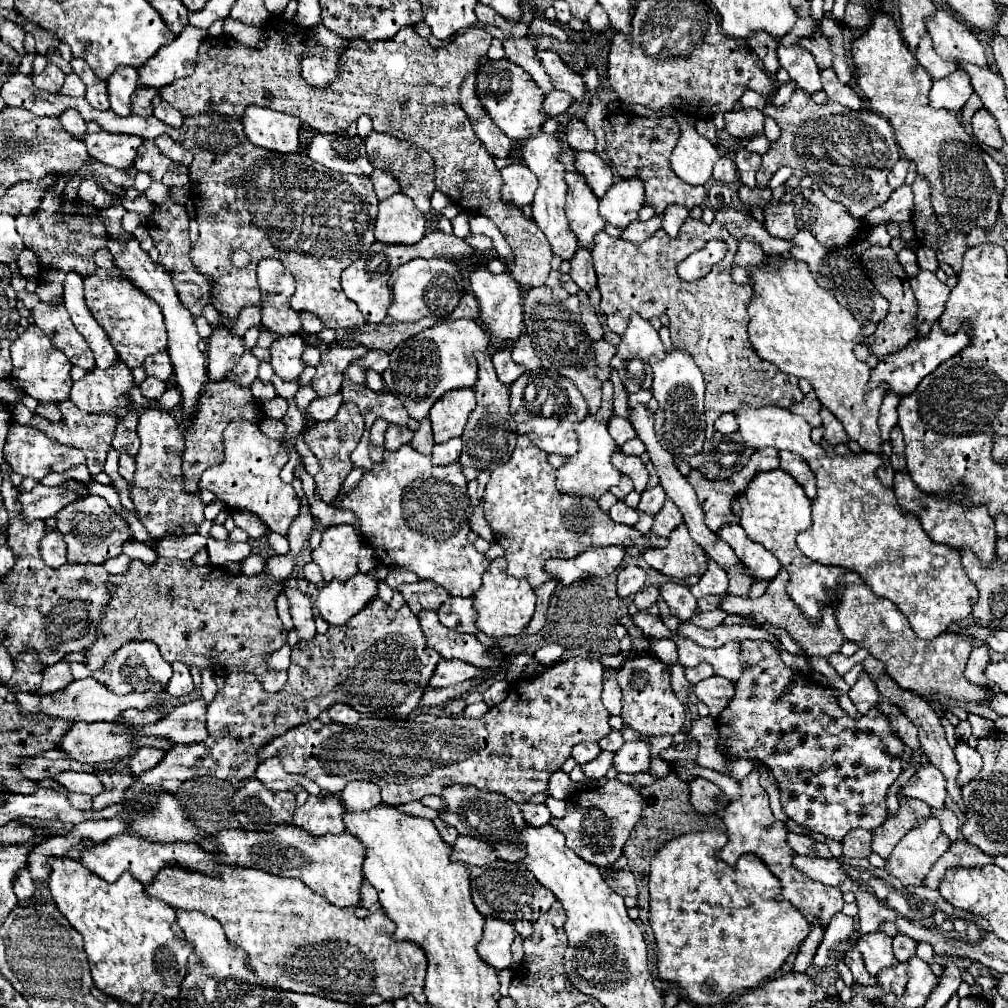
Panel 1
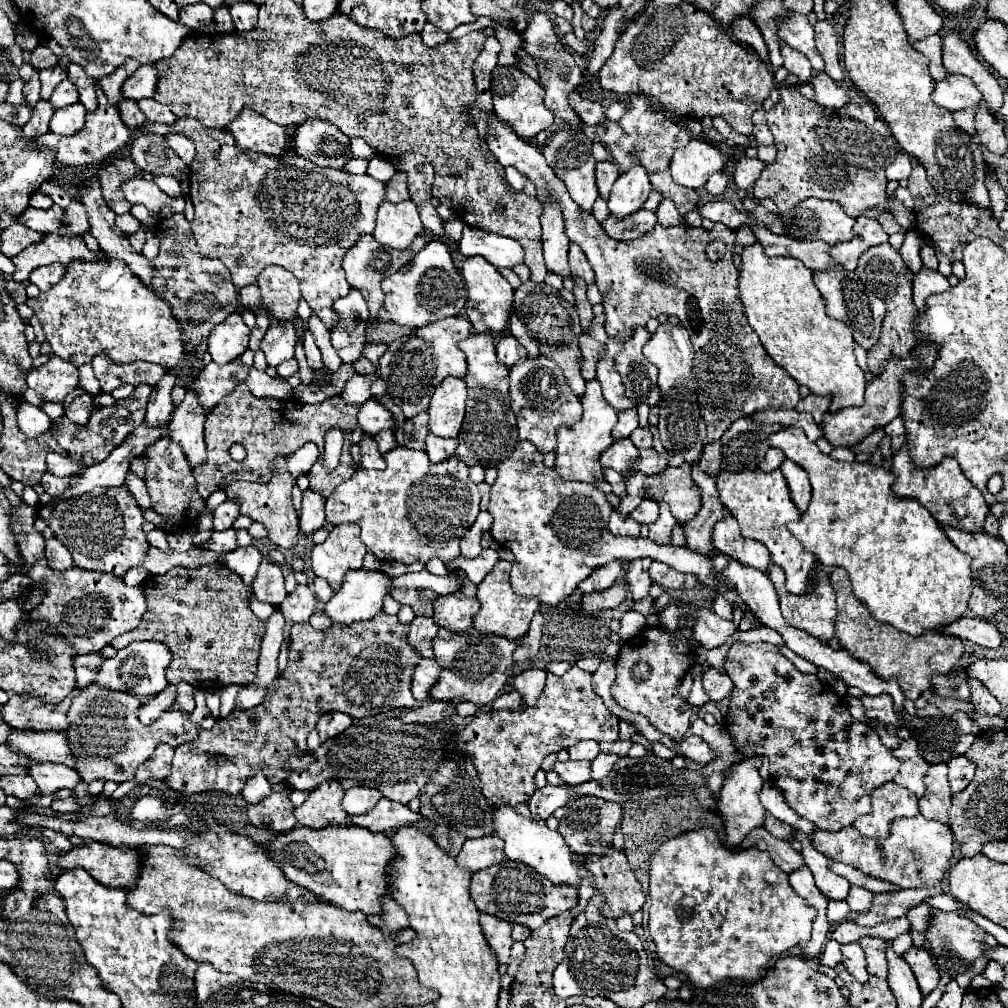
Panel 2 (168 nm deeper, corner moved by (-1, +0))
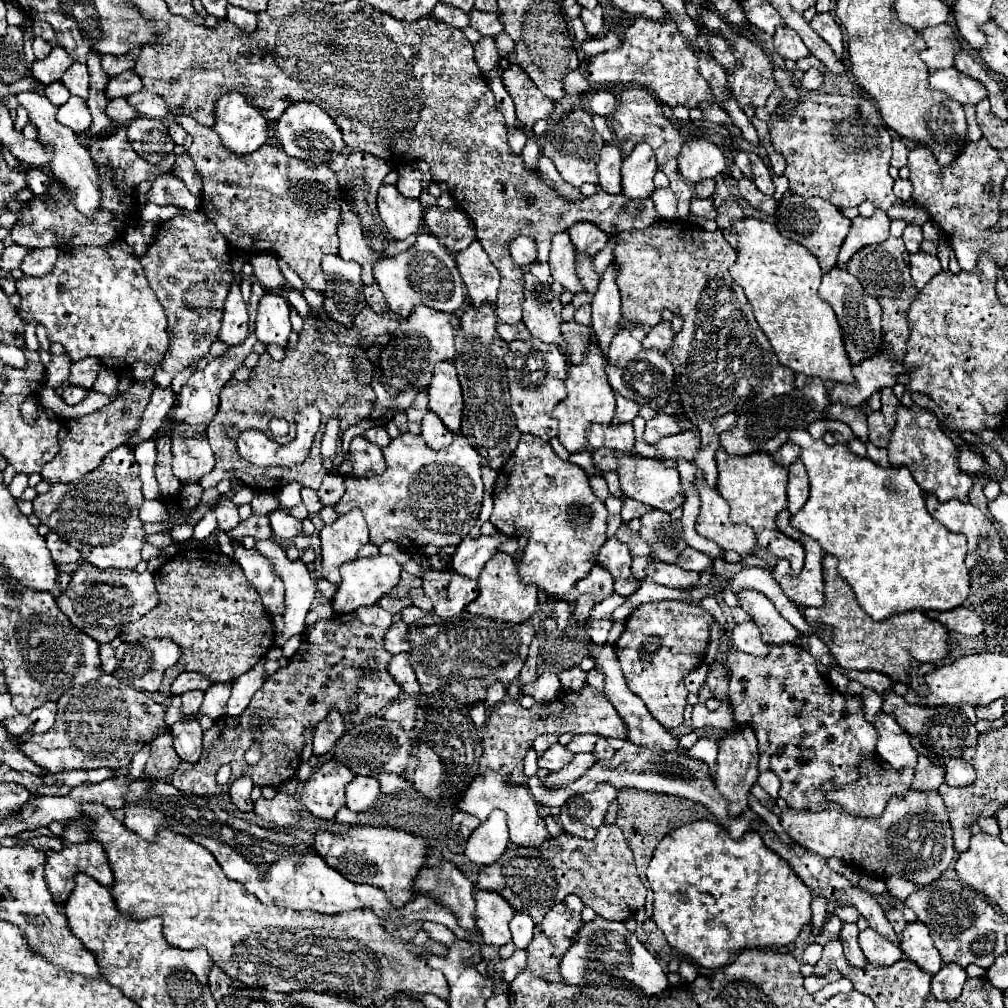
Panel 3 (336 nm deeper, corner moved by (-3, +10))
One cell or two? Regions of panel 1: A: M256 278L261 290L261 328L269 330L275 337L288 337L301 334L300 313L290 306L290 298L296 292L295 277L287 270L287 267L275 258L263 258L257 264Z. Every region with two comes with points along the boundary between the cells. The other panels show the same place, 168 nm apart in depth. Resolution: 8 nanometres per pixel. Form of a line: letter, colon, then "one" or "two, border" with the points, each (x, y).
A: one

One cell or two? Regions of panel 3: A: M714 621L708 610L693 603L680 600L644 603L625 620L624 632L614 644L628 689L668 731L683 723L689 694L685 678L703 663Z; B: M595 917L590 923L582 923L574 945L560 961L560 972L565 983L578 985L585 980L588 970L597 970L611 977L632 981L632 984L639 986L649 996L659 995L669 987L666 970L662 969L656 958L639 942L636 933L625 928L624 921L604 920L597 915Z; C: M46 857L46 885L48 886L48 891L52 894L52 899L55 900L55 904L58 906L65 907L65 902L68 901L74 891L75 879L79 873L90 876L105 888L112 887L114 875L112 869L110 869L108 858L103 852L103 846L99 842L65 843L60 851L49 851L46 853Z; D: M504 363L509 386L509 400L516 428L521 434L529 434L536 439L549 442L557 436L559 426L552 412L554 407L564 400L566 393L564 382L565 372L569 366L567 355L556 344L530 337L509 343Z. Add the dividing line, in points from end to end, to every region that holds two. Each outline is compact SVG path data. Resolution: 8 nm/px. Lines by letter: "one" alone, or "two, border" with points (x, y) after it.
A: one
B: one
C: one
D: one

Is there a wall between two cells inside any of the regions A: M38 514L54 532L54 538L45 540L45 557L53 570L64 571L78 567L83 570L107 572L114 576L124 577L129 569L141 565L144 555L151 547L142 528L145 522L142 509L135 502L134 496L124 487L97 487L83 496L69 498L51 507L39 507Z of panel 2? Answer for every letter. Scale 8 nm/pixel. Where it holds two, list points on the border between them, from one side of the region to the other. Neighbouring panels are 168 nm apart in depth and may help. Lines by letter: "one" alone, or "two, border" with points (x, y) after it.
A: two, border (54, 536), (70, 552), (75, 566)

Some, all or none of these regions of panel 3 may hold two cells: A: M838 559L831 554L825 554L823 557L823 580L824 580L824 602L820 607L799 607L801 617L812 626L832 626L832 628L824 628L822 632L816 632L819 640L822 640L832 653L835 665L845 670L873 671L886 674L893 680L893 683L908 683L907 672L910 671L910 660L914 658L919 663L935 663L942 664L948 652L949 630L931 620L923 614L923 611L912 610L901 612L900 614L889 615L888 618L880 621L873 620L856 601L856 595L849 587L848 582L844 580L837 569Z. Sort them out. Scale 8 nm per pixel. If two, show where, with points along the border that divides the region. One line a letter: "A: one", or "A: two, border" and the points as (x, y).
A: one

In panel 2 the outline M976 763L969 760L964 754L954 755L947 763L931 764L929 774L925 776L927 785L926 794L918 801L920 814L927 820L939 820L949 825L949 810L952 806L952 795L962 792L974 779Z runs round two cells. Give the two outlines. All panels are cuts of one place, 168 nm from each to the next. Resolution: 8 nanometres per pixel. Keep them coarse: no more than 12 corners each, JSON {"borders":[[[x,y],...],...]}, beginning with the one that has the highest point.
{"borders":[[[964,754],[947,762],[952,794],[966,789],[974,779],[976,763]],[[947,763],[931,764],[918,801],[927,820],[949,825],[952,791]]]}

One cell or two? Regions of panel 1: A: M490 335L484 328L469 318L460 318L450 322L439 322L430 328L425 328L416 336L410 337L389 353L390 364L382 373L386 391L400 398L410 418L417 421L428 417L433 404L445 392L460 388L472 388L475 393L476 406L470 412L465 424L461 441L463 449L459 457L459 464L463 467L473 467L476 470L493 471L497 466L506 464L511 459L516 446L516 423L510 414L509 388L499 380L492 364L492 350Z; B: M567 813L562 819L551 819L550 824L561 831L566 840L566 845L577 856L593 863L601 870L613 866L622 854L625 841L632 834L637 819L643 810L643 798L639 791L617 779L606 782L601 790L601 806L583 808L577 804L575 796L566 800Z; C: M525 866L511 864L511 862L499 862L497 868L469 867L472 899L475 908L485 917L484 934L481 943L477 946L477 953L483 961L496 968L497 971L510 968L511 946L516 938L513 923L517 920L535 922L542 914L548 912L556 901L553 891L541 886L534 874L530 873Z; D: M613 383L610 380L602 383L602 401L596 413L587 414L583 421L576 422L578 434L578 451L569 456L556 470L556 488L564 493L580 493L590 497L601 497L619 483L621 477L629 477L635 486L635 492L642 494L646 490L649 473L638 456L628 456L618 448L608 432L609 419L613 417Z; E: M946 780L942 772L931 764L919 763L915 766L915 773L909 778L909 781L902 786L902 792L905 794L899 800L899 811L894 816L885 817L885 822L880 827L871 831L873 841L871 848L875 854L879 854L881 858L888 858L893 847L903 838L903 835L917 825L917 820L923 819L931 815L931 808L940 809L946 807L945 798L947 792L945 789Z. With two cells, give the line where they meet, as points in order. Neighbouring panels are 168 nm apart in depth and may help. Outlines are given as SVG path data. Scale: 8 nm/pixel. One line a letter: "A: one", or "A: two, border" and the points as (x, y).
A: two, border (489, 350), (478, 350), (473, 355), (477, 366), (476, 380), (473, 388)
B: one
C: two, border (485, 919), (488, 916), (495, 916), (512, 923)
D: two, border (619, 448), (611, 456), (610, 460), (612, 465), (623, 475)
E: two, border (905, 796), (921, 799), (931, 807)

